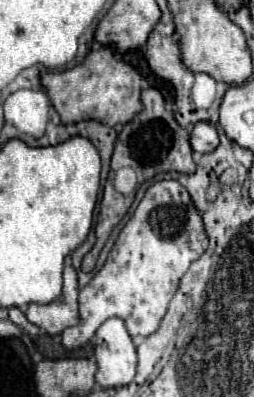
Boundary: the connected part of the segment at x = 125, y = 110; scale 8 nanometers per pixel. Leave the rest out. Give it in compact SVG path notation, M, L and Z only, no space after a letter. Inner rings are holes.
M108 47L92 49L86 55L86 59L72 69L44 71L40 75L40 81L54 109L58 111L62 123L78 123L82 119L96 119L100 123L114 127L114 125L128 123L142 109L140 105L142 77L132 65L114 59Z

